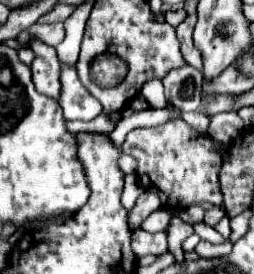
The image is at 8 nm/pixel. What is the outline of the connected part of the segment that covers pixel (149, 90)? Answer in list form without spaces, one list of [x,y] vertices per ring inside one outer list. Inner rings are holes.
[[[149,80],[145,86],[143,86],[143,96],[149,100],[149,104],[153,106],[153,108],[165,108],[169,102],[167,102],[167,98],[165,98],[165,94],[163,94],[163,84],[161,84],[161,80]]]

